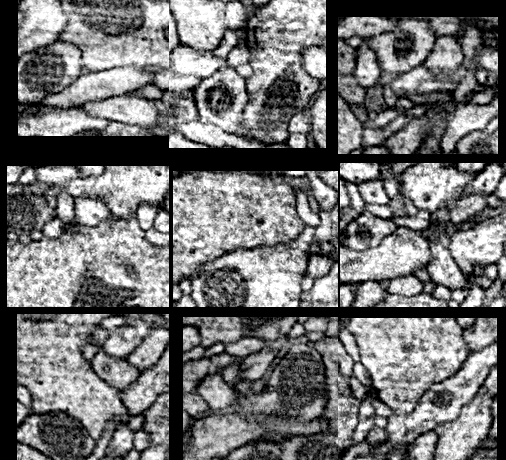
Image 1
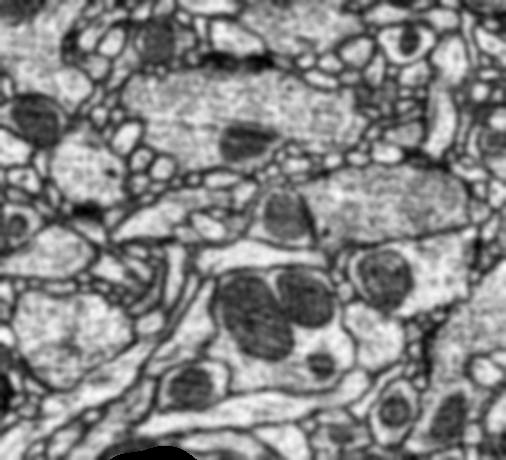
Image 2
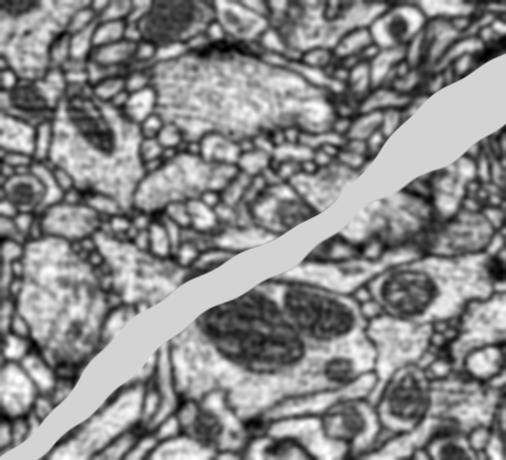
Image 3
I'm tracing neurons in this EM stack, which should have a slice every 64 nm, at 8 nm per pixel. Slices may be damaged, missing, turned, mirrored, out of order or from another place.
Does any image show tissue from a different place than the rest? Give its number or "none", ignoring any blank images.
none

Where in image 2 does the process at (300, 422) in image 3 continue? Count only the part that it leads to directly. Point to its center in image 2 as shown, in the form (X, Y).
(290, 442)

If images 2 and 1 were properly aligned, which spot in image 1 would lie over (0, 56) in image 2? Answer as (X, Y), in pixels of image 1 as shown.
(21, 367)

